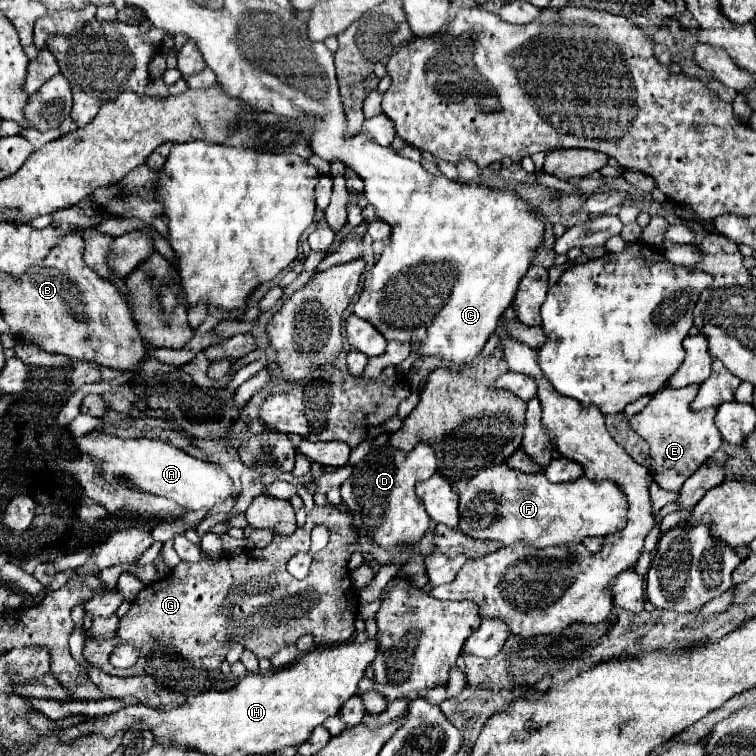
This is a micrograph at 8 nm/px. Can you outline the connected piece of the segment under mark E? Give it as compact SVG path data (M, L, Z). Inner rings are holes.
M688 385L682 389L664 389L654 395L654 399L644 407L644 411L630 417L630 427L650 445L650 469L654 481L664 487L678 491L684 481L720 447L720 431L716 431L716 407L704 411L692 411L690 403L698 393L698 385Z

